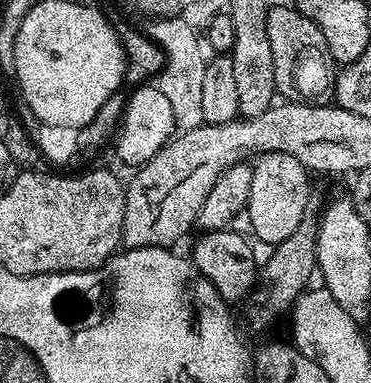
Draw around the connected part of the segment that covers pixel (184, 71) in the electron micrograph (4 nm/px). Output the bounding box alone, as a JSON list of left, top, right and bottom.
[144,16,207,130]

